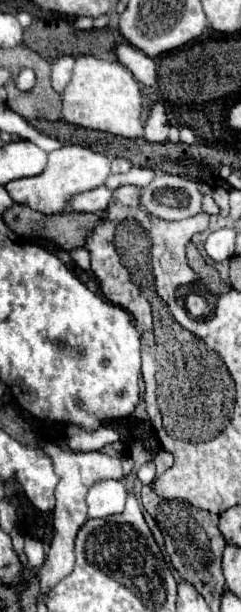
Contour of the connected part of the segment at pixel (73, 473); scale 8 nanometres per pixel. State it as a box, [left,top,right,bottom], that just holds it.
[40,441,122,595]

